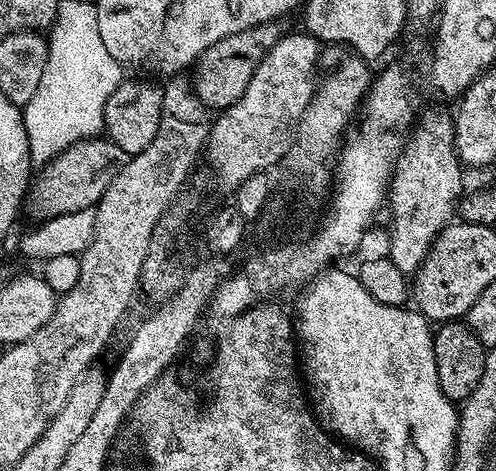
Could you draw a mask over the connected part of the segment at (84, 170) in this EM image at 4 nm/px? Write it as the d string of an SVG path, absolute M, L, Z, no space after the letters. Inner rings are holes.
M108 137L84 139L82 143L68 147L66 151L57 155L51 162L44 164L40 168L41 173L38 177L36 174L32 180L27 192L27 215L29 211L30 217L37 219L33 221L44 221L67 213L96 208L97 202L103 197L103 193L107 193L107 185L111 185L111 181L115 181L115 177L119 173L123 173L123 165L127 165L130 157L127 152L115 145Z

